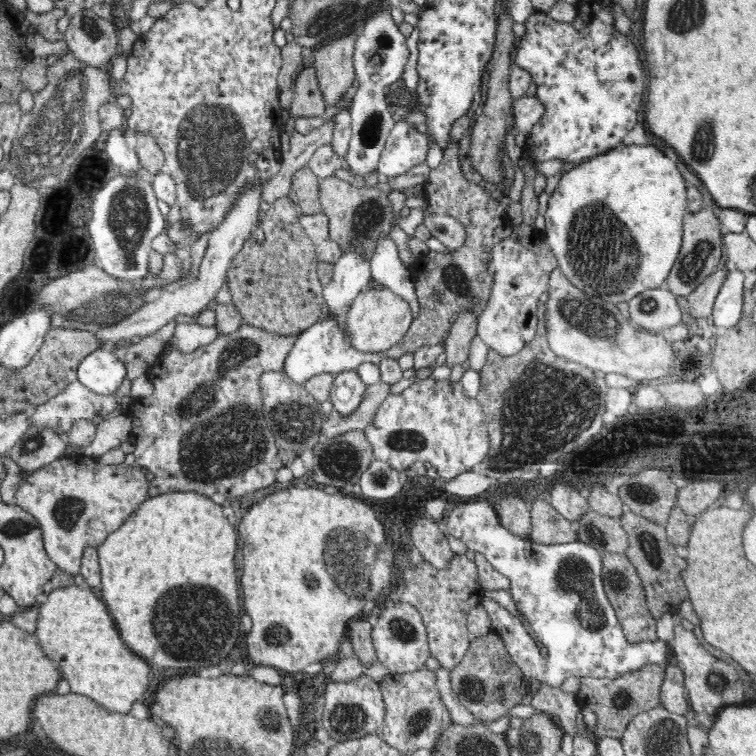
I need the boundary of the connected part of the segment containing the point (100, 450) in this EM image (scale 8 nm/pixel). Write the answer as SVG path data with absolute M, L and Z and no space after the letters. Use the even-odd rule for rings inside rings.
M120 415L117 418L104 420L97 425L97 431L89 445L78 447L72 445L79 454L98 458L111 448L118 448L122 442L132 440L133 418L129 415Z

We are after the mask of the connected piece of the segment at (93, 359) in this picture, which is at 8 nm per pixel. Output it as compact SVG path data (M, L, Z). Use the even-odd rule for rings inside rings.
M113 349L93 351L77 368L77 380L101 395L114 395L126 377L126 368Z

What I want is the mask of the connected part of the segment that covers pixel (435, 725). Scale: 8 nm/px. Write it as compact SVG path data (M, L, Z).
M426 668L409 673L389 673L379 682L385 704L386 720L376 733L392 748L400 749L404 754L407 748L436 749L440 736L452 724L450 713L436 689L435 680L434 670Z

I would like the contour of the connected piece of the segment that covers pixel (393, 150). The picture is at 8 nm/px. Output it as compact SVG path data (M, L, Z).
M396 120L385 140L378 172L392 178L404 174L417 164L424 163L428 156L430 140L433 140L431 134L422 134L412 122Z

